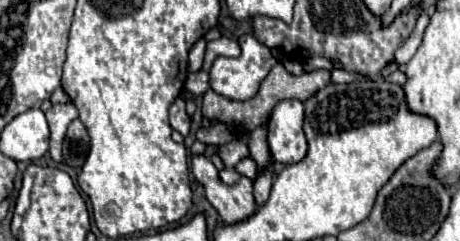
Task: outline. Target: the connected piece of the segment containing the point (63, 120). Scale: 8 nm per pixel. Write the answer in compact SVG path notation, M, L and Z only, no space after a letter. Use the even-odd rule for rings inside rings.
M55 104L51 106L47 112L47 122L51 128L51 146L49 146L49 154L55 162L63 162L61 158L61 144L65 138L65 130L69 126L71 120L79 117L79 112L73 104Z

